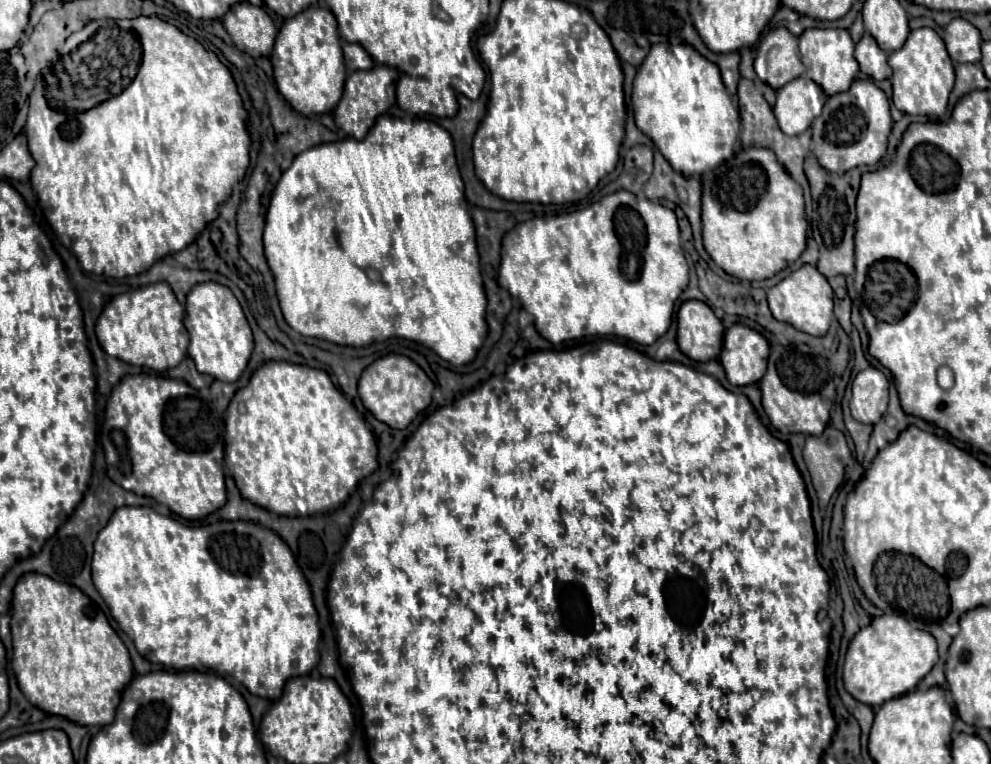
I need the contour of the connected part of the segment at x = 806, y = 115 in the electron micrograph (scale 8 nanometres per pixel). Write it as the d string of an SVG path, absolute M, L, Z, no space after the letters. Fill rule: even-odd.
M808 76L794 78L788 86L782 86L776 92L774 116L778 126L788 136L798 136L810 128L812 120L822 114L822 106L826 102L824 90L816 86Z

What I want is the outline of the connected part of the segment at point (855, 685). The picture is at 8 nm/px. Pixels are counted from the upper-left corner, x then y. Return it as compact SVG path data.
M882 614L872 618L872 622L852 638L844 662L844 686L858 702L878 708L886 700L912 692L936 662L934 636L912 628L910 622L898 614Z

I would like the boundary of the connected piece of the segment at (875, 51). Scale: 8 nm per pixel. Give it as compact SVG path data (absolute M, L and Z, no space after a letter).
M864 32L864 36L860 38L860 42L856 44L856 52L854 58L860 64L860 70L864 74L868 74L874 80L884 80L892 76L892 70L888 66L888 56L884 50L880 50L880 46L876 44L876 40Z

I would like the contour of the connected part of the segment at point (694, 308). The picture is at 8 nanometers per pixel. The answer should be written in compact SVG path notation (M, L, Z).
M688 300L678 310L678 346L698 362L712 360L720 354L724 326L708 304Z

